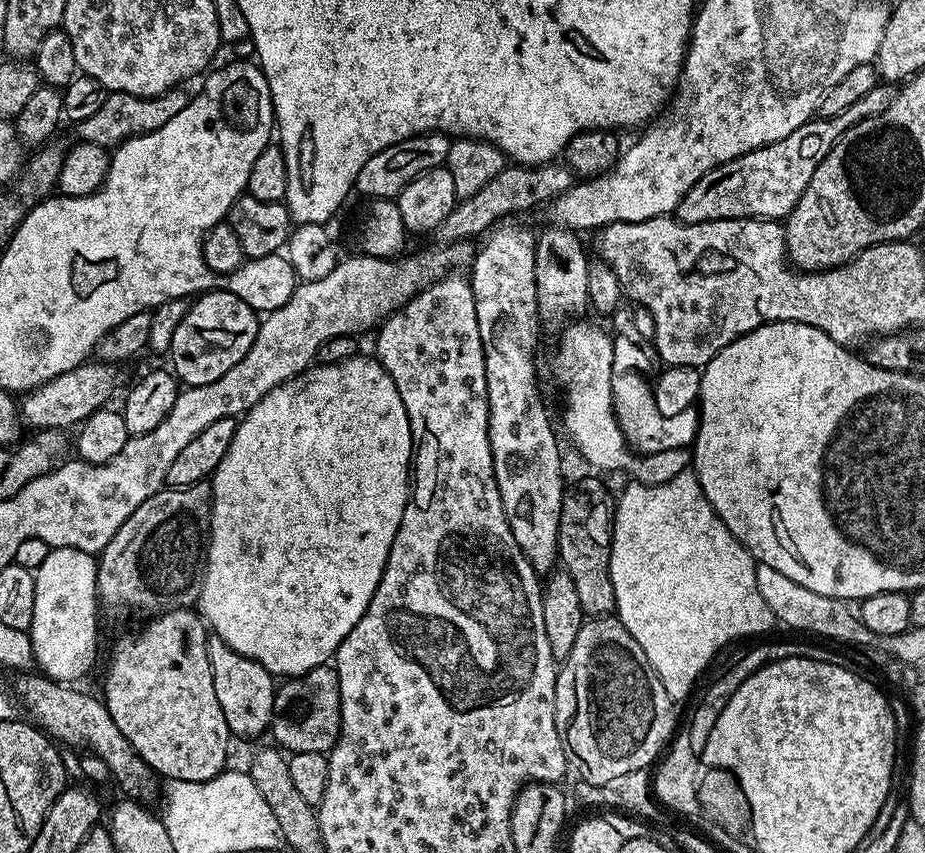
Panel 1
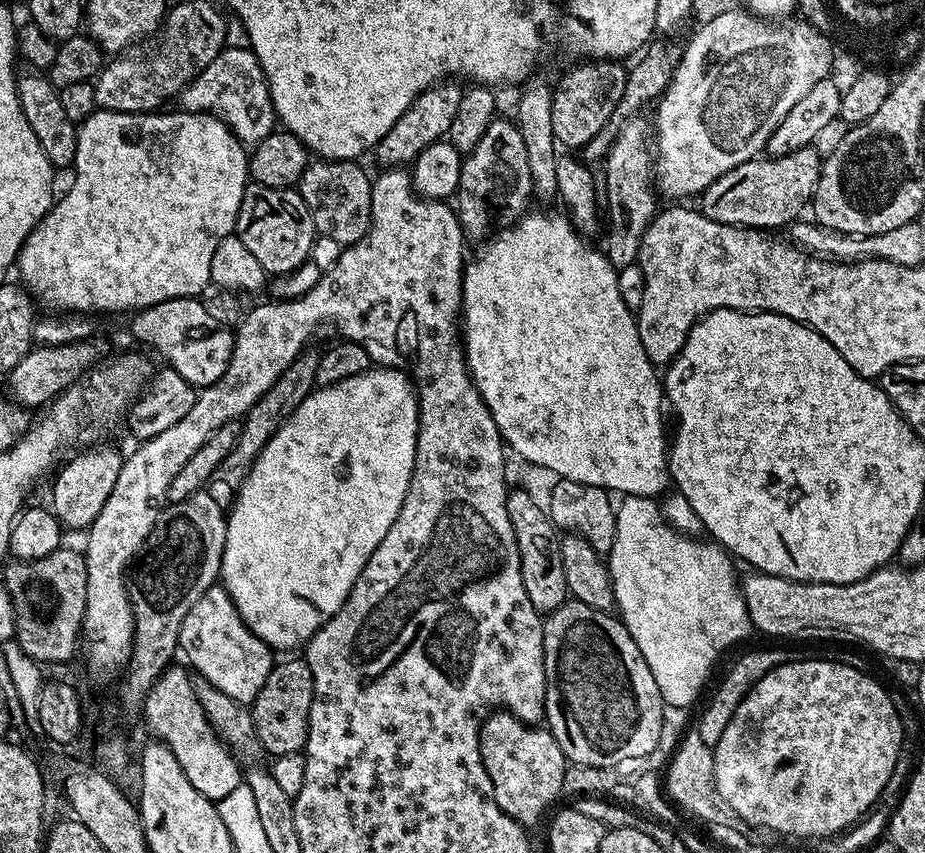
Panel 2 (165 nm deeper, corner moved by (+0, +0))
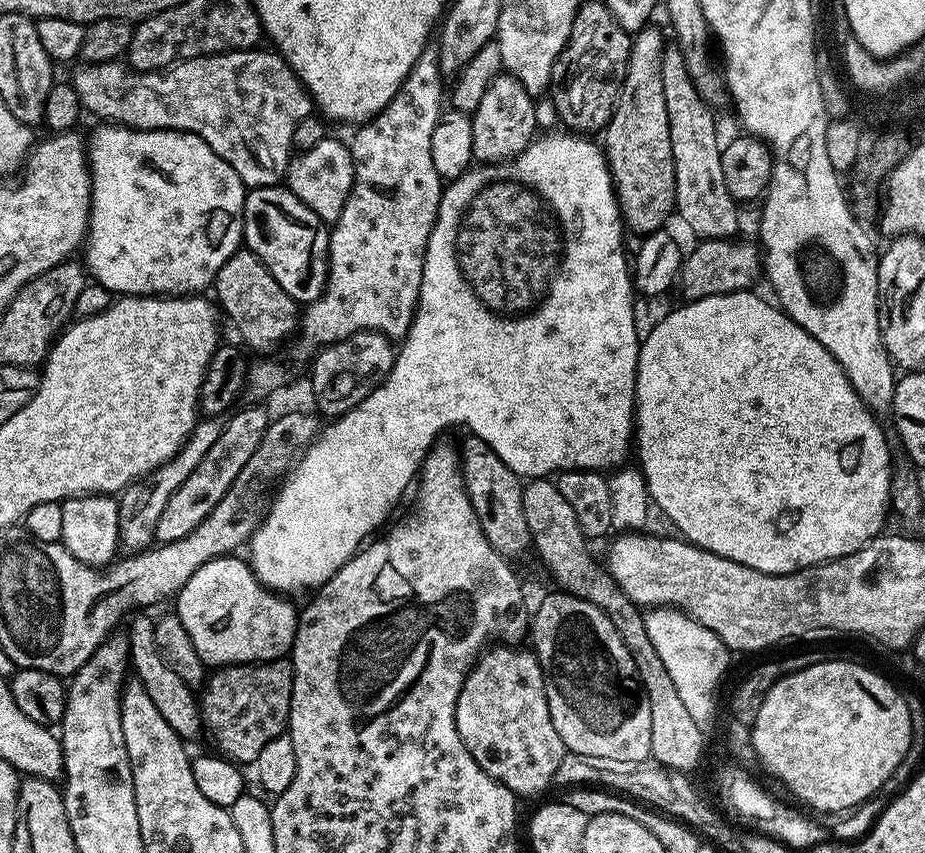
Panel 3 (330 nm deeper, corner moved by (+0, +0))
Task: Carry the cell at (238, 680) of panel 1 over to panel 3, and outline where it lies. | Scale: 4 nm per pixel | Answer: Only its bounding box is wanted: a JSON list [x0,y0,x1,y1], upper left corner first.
[174,555,298,666]

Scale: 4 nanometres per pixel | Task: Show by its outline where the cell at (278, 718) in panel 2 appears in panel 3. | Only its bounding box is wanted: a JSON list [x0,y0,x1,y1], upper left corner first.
[198,659,292,765]

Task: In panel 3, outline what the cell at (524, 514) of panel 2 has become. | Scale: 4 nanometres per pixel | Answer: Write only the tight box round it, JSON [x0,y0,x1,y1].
[460,434,532,558]

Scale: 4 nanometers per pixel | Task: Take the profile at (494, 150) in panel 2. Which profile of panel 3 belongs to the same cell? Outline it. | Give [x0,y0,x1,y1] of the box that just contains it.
[471,74,538,162]

